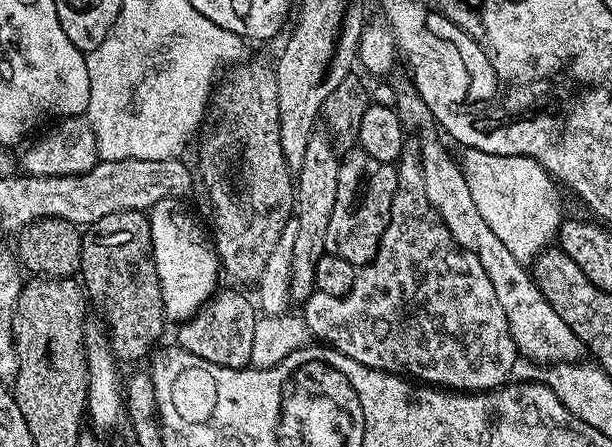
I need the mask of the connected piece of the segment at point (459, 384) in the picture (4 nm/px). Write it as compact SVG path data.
M411 142L404 143L403 155L399 157L397 167L399 169L397 190L393 194L391 216L388 218L383 236L379 240L377 254L370 262L362 265L356 271L355 280L351 283L350 290L343 296L330 296L316 290L311 293L308 300L302 301L301 315L307 324L307 329L311 331L312 337L316 341L335 348L341 354L345 354L365 366L376 368L382 372L406 374L408 377L418 378L420 381L426 382L428 385L438 386L444 390L458 390L464 394L490 392L502 388L504 384L512 379L511 371L515 368L517 353L513 342L513 334L509 330L509 322L505 318L505 310L501 308L501 302L497 300L497 290L493 290L493 282L489 280L489 274L485 272L485 266L481 266L481 262L475 257L474 252L466 252L456 244L454 238L449 234L449 230L444 226L438 210L432 208L429 198L425 194L423 167L419 161L419 153L414 143L412 145Z

